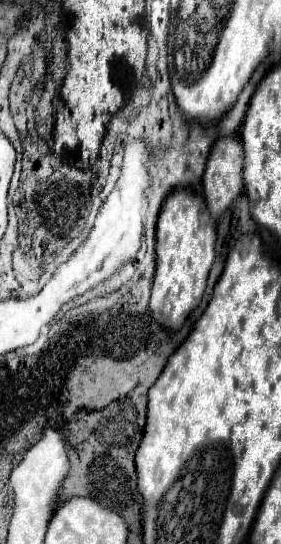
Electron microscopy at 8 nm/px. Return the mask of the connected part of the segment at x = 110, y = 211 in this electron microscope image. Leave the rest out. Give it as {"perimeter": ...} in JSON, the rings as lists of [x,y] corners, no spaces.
{"perimeter":[[[136,142],[126,148],[122,176],[120,176],[114,192],[104,200],[88,240],[76,250],[76,254],[66,264],[62,264],[58,268],[58,272],[44,286],[46,290],[56,292],[56,298],[60,304],[66,304],[72,298],[76,298],[76,296],[84,294],[86,290],[94,288],[96,284],[100,284],[138,252],[140,236],[142,236],[140,206],[144,202],[144,190],[150,184],[144,160],[146,160],[146,150],[144,150],[142,142]]]}

